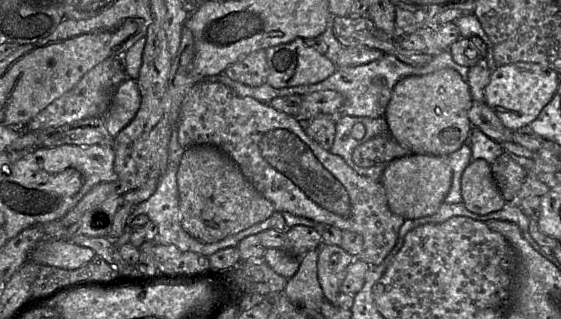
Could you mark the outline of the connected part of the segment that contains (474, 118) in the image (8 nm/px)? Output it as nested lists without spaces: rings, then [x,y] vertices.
[[[473,101],[472,105],[468,111],[468,118],[473,126],[473,128],[477,128],[480,131],[482,131],[486,136],[490,137],[491,139],[501,143],[501,142],[510,142],[511,140],[511,132],[516,132],[516,131],[511,131],[509,130],[504,124],[501,122],[501,120],[497,117],[497,115],[487,106],[486,103],[484,102],[479,102],[479,101]]]

